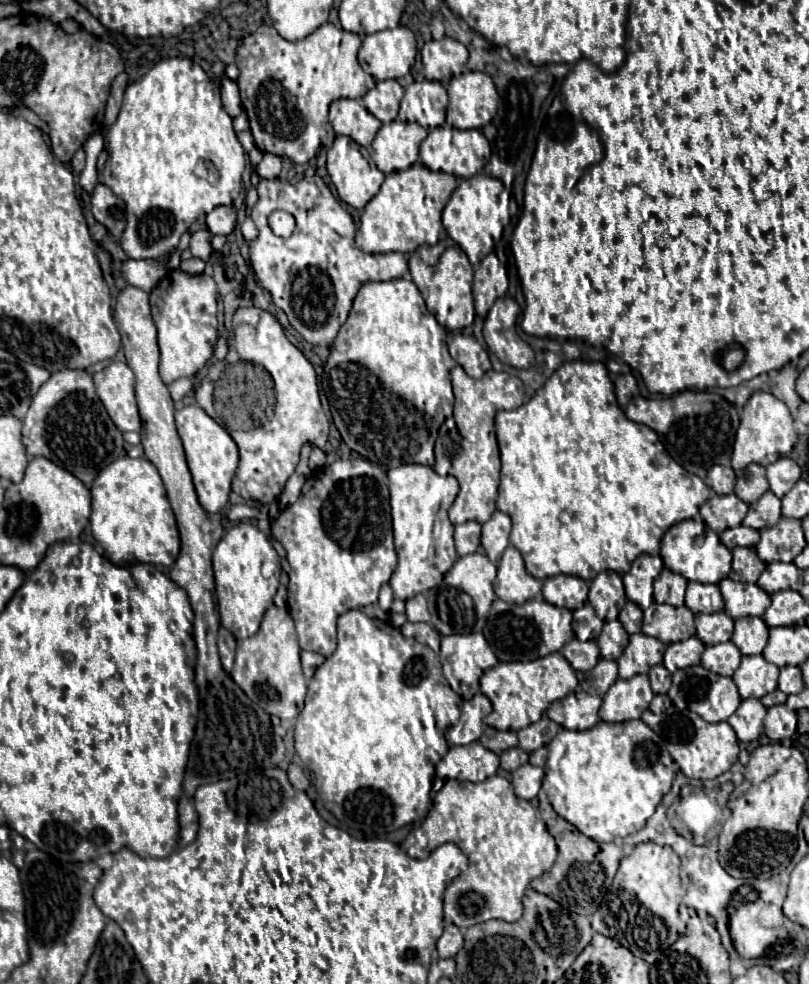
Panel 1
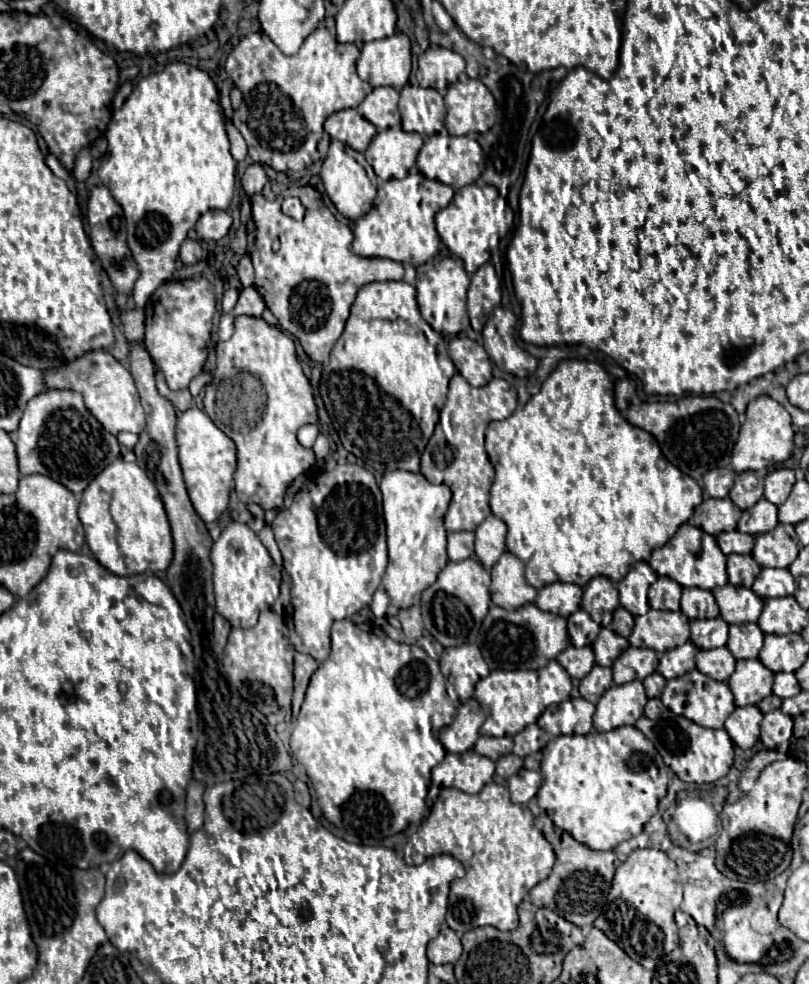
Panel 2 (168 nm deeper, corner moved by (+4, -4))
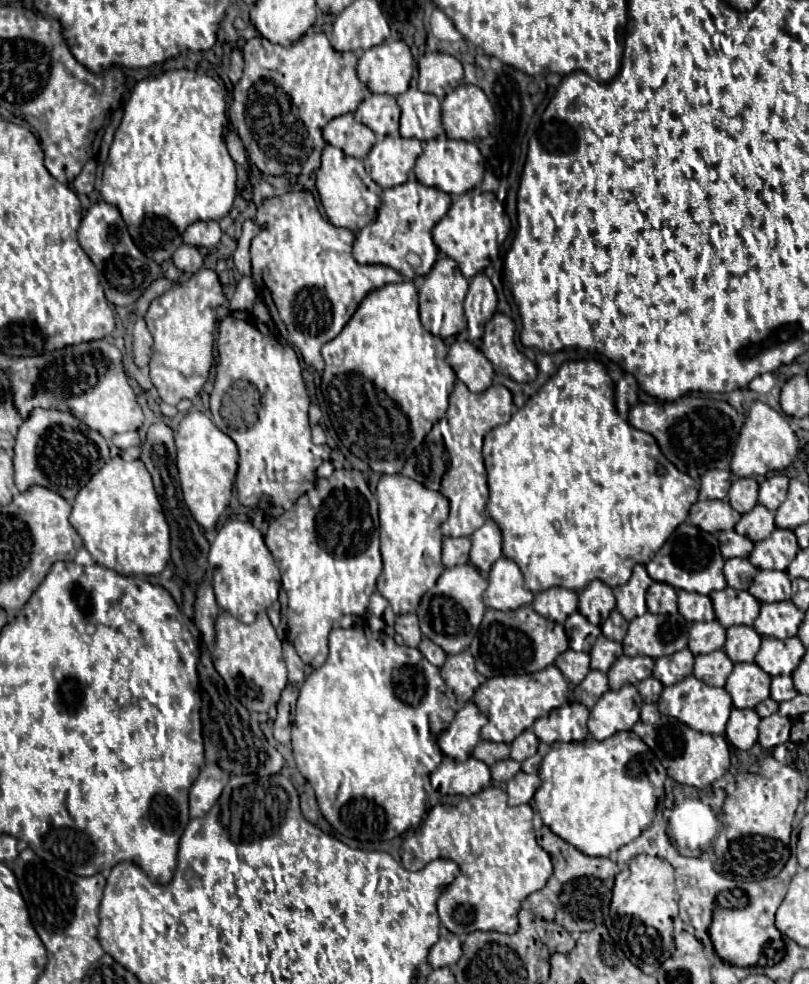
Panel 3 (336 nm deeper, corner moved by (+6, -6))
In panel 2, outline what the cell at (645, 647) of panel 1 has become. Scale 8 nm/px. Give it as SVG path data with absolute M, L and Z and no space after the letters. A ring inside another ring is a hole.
M630 647L626 649L612 665L614 683L622 685L634 679L644 679L654 673L658 667L658 655L652 649L644 647Z

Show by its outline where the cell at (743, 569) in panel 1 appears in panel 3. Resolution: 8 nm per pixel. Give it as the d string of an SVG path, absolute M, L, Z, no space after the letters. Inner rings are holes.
M728 559L724 577L732 589L748 589L756 575L756 567L748 559Z

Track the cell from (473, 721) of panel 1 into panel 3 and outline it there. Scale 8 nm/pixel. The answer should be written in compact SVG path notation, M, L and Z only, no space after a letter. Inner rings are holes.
M468 701L454 717L450 727L438 735L438 745L444 755L464 761L472 755L472 749L480 741L480 729L488 723L488 717L478 711L474 701Z

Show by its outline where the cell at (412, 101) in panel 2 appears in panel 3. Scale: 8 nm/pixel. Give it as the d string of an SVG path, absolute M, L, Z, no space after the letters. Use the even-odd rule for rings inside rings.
M408 89L406 93L398 95L398 105L402 109L402 137L416 137L420 141L444 137L444 127L440 121L440 101L436 95Z

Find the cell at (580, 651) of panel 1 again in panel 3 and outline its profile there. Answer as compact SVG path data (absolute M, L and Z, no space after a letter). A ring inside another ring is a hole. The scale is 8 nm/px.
M568 649L554 661L554 665L562 671L562 675L570 683L578 685L590 671L590 655L588 653L576 653L576 651Z

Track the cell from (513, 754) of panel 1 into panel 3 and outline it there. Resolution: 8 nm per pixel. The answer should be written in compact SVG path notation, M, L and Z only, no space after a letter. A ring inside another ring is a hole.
M504 759L504 761L496 761L492 765L492 779L496 783L504 783L508 779L512 779L516 773L520 771L520 763L514 759Z

